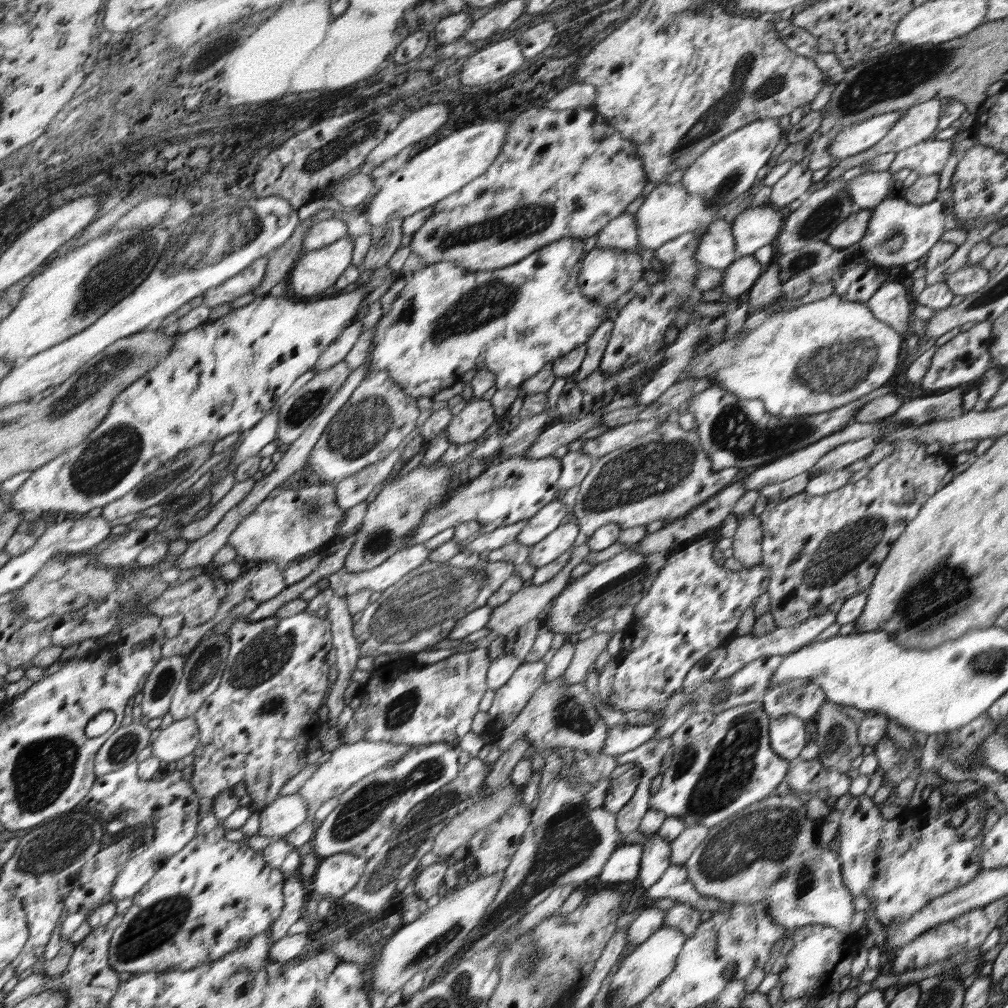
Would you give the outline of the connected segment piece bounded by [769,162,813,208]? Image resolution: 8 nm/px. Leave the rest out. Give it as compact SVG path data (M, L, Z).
M798 162L784 174L773 186L771 206L787 207L793 200L804 194L813 183L812 170L808 162Z

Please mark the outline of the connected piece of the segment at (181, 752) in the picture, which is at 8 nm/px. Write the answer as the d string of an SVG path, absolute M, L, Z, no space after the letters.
M192 716L186 718L185 720L174 721L171 726L161 731L161 735L153 742L153 756L160 758L162 761L177 762L190 756L190 754L195 754L199 745L201 744L201 729L199 728L199 723L197 718Z

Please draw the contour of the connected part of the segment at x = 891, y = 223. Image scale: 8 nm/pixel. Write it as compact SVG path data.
M952 198L945 201L934 199L928 204L919 205L910 204L906 199L884 199L881 204L872 209L866 235L855 248L864 252L863 258L867 261L867 265L874 265L875 268L904 266L926 255L932 246L940 241L940 236L944 232L974 230L996 222L998 219L999 217L992 215L984 219L976 217L970 221L956 221L952 211Z

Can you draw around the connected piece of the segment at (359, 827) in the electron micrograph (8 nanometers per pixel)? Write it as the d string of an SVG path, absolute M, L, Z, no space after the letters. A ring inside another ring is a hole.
M427 743L426 745L412 745L411 748L397 762L392 762L384 768L378 768L377 772L370 774L348 788L338 800L338 805L330 812L322 825L316 830L312 841L315 855L320 858L338 855L340 852L357 854L357 856L369 858L373 856L388 840L394 832L397 824L422 800L432 796L456 778L456 762L458 752L447 743Z

